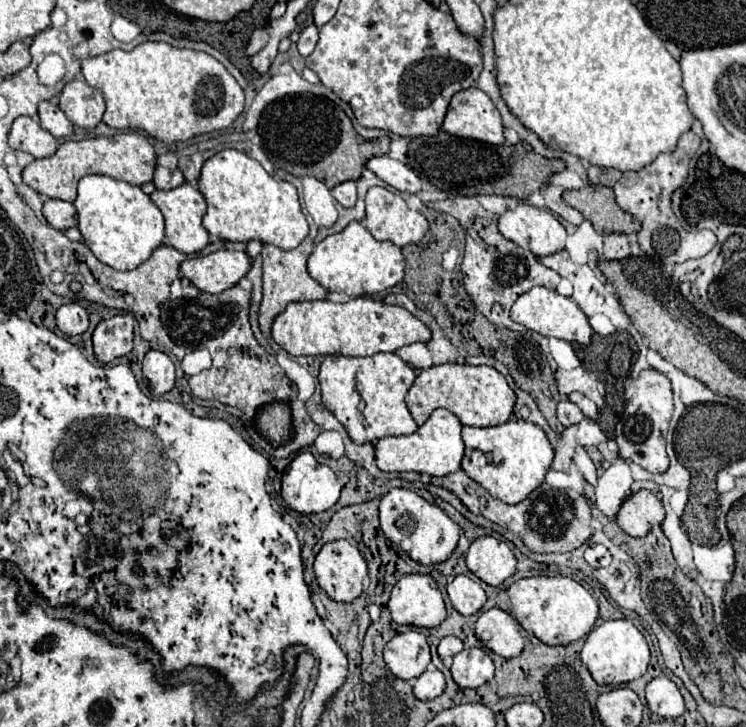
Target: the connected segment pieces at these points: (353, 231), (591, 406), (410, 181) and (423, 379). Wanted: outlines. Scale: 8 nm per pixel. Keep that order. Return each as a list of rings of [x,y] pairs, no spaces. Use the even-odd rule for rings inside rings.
[[[350,222],[342,232],[326,236],[308,256],[308,274],[328,292],[340,292],[350,298],[374,296],[404,278],[404,256],[392,242],[376,240],[362,222]]]
[[[574,392],[574,394],[570,394],[570,396],[568,396],[568,400],[570,400],[570,402],[574,402],[574,404],[584,412],[584,416],[588,416],[588,418],[594,418],[594,420],[596,420],[596,416],[598,416],[598,408],[596,408],[596,404],[594,404],[590,398],[586,398],[584,394]]]
[[[388,156],[370,158],[366,168],[370,168],[378,178],[382,178],[386,184],[390,184],[392,188],[396,188],[400,192],[416,194],[422,186],[418,174],[412,168],[408,168],[404,162],[392,160]]]
[[[440,364],[428,370],[420,370],[412,388],[406,394],[406,404],[416,420],[422,426],[436,408],[446,408],[466,426],[498,426],[512,416],[516,396],[508,386],[506,378],[490,366],[470,366],[470,364]]]

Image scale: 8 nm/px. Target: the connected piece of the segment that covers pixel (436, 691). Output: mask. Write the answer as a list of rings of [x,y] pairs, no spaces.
[[[430,668],[426,670],[422,676],[416,678],[414,682],[414,696],[418,700],[432,700],[432,698],[438,698],[446,688],[446,682],[444,682],[444,674],[436,668]]]

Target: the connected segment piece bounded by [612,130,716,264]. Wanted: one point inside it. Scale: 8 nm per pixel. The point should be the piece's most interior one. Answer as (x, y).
(646, 194)

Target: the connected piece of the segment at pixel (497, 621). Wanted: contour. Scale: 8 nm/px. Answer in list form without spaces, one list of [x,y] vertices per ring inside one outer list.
[[[490,608],[480,614],[480,618],[476,620],[476,638],[482,640],[484,632],[490,634],[484,644],[502,658],[514,658],[524,648],[520,624],[500,608]]]

